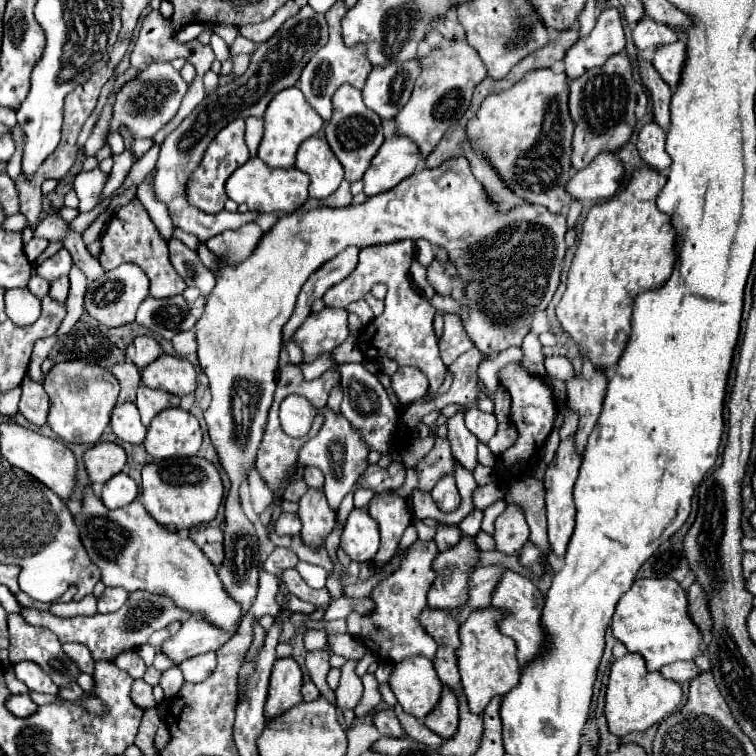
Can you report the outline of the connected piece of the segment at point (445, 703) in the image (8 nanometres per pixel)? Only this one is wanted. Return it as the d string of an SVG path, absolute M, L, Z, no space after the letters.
M443 687L443 697L439 701L439 705L435 707L435 711L431 711L423 723L435 731L437 735L441 735L443 739L451 739L453 733L457 731L457 723L459 723L459 711L457 711L457 699L455 695L449 691L449 687Z

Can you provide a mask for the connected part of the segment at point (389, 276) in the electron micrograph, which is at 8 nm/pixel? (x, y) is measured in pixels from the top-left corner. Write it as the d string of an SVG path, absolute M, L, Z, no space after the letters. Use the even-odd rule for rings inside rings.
M405 239L405 241L395 241L387 245L371 245L363 247L359 253L359 263L355 271L343 279L341 283L333 285L325 295L325 305L334 308L346 308L351 302L363 299L377 283L387 285L387 297L385 297L385 313L381 317L375 317L372 326L368 324L359 338L359 349L365 355L365 359L371 359L371 349L377 357L387 357L393 359L397 365L415 365L429 377L429 393L421 401L431 401L435 393L439 391L447 367L443 365L439 357L439 347L437 347L437 337L433 331L433 315L435 309L433 305L421 297L409 281L409 265L411 257L415 253L415 243ZM369 335L373 335L370 339Z

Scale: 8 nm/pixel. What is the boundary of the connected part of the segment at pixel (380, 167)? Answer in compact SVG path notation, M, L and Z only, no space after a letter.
M389 135L363 175L363 193L369 197L391 191L391 187L399 185L401 179L411 175L417 165L421 165L417 145L405 137Z

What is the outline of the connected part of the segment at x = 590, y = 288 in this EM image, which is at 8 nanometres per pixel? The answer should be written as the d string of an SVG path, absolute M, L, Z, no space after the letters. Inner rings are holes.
M643 167L635 171L629 185L613 199L591 207L583 223L577 253L569 269L567 289L565 289L563 299L557 305L557 319L563 331L569 333L573 341L577 341L579 349L583 349L589 361L601 371L605 371L607 367L613 367L619 361L627 345L629 331L631 331L631 309L633 309L635 293L655 289L663 285L671 275L671 267L675 261L675 255L673 255L675 233L669 225L669 217L661 213L655 205L659 189L663 187L665 181L667 181L665 175L653 169Z

